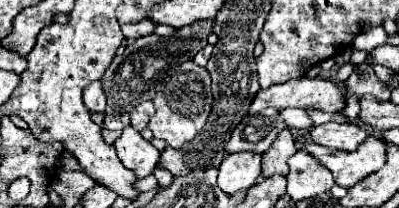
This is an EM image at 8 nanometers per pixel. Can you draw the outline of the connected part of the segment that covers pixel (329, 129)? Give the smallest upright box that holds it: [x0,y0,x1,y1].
[311,122,367,150]

